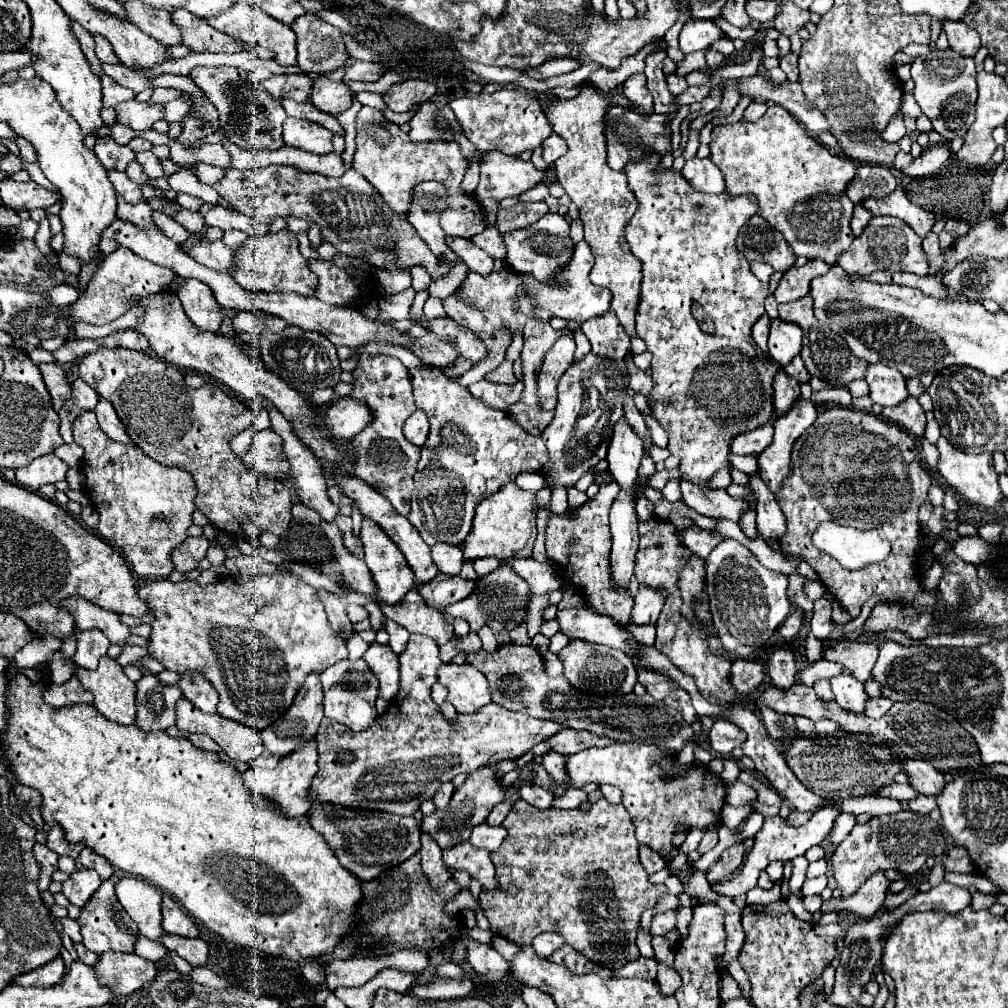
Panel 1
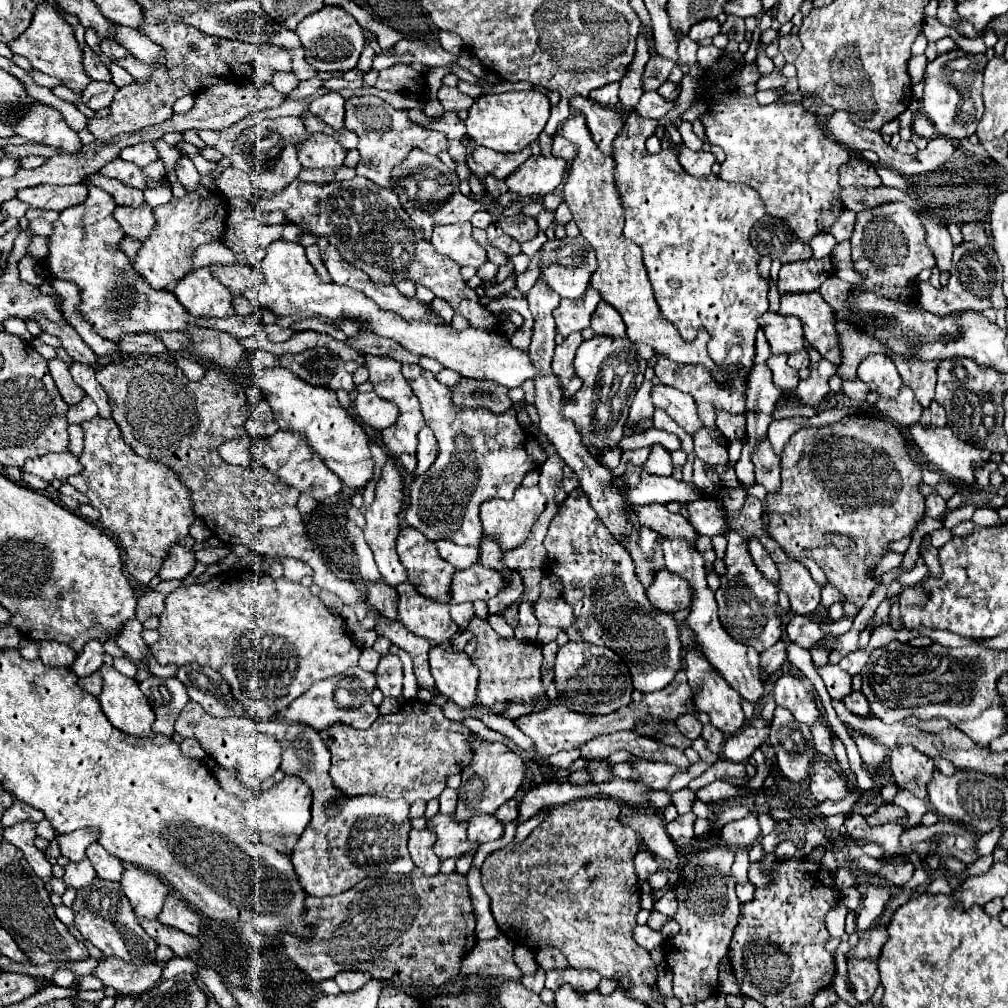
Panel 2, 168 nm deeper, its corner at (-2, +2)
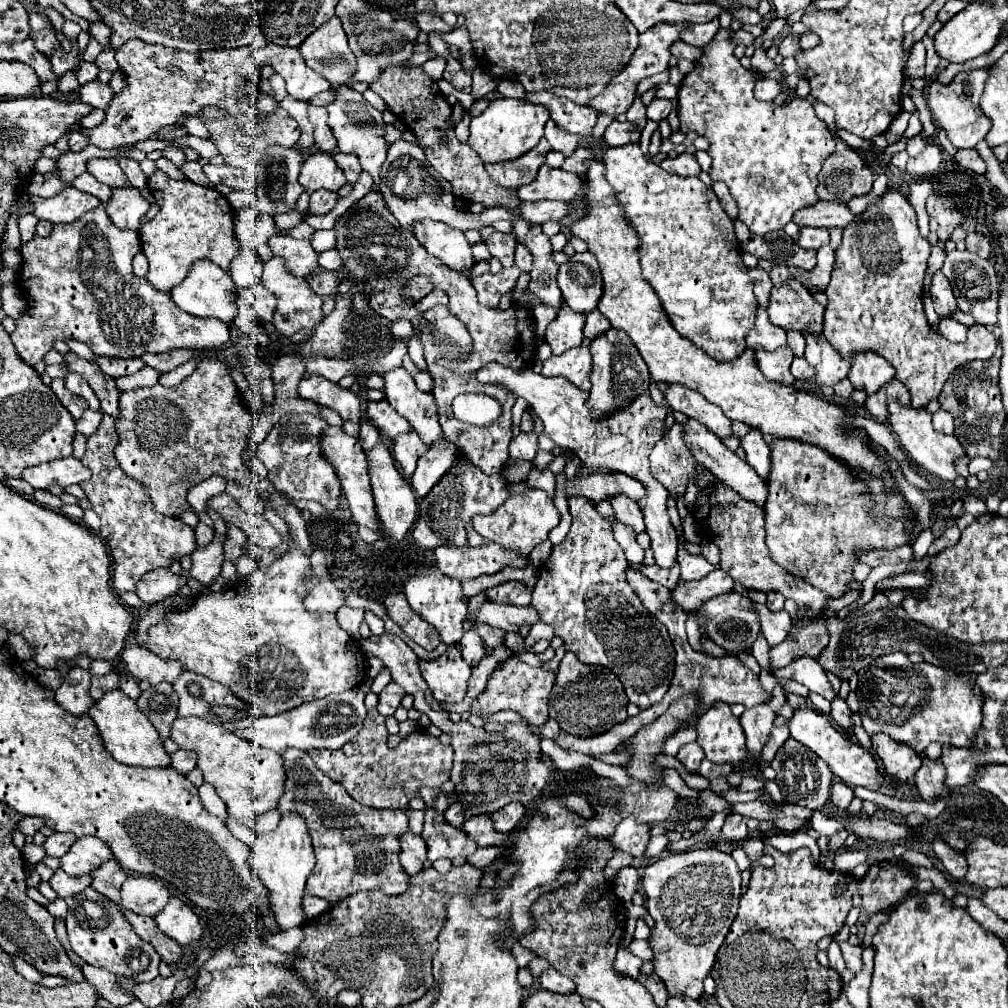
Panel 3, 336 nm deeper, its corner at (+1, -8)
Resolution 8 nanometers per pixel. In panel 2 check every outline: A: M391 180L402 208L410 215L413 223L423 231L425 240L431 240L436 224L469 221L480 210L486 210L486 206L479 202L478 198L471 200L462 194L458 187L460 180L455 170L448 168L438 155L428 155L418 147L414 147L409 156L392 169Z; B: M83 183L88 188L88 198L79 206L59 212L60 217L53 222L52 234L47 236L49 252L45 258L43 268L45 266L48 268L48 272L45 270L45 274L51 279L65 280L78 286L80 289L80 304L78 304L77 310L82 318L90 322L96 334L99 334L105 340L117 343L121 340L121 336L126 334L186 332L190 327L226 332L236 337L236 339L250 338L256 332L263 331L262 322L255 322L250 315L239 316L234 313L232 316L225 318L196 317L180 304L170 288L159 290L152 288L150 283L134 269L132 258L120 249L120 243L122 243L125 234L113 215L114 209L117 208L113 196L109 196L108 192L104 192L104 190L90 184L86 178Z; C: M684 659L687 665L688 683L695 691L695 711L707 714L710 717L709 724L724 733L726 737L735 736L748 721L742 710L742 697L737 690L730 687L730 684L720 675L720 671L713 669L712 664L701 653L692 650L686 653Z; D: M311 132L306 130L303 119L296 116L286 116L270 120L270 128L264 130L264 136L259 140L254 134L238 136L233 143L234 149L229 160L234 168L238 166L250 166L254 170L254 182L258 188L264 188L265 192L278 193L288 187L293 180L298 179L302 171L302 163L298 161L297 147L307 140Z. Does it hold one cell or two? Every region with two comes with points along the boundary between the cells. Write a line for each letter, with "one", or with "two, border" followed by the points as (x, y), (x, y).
A: one
B: one
C: one
D: one

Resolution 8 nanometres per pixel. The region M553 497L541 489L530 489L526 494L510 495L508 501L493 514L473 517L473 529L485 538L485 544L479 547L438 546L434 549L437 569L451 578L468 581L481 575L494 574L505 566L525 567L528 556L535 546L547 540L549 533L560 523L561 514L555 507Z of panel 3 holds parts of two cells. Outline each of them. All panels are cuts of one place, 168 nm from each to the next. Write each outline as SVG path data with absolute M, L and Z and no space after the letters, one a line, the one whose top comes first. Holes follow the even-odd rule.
M530 489L523 495L514 493L500 509L495 509L493 514L473 517L472 526L485 541L497 543L510 553L528 557L535 546L547 540L549 533L560 523L561 514L553 501L553 497L541 489Z
M485 541L479 547L438 546L433 552L437 569L461 582L494 574L505 566L525 567L528 562L528 557L510 553L491 541Z

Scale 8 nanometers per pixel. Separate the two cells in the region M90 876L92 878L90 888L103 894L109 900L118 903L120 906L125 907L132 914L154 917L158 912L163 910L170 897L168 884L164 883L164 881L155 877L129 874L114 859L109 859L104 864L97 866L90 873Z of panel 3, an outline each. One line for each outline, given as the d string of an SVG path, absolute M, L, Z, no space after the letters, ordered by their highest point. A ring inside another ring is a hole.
M109 859L90 873L92 878L90 888L119 904L120 888L127 880L128 875L129 872L124 871L118 862Z
M129 874L120 888L120 906L132 913L154 917L163 910L170 897L168 884L149 876Z

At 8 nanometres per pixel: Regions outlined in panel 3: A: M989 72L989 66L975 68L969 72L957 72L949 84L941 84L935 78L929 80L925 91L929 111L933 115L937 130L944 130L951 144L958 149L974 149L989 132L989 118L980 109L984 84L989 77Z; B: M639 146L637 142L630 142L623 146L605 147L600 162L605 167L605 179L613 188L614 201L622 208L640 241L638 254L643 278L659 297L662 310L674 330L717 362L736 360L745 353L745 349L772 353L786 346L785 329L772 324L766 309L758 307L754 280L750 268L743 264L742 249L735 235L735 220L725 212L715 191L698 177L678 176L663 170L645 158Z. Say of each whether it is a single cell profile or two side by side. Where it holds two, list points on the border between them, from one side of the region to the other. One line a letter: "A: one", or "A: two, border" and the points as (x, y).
A: one
B: two, border (758, 307), (754, 325), (745, 336), (746, 348)

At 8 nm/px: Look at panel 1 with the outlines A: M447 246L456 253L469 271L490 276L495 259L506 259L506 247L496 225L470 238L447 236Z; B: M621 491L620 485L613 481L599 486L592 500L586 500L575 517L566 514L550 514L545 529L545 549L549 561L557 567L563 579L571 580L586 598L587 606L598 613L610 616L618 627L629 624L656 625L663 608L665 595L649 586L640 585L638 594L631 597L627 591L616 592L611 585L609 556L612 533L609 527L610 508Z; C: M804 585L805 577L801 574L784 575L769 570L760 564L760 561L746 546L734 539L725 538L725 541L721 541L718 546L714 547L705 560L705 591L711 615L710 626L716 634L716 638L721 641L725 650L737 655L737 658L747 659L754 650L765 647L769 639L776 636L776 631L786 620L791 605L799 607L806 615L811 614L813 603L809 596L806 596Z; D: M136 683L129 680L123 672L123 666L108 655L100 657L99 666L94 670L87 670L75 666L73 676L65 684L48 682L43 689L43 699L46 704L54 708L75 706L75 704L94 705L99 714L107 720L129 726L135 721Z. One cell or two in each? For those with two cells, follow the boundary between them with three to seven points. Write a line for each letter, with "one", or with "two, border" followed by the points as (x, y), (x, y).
A: two, border (470, 238), (475, 245), (494, 259)
B: two, border (633, 597), (633, 606), (630, 611), (631, 623)
C: two, border (789, 575), (786, 596), (791, 604)
D: two, border (73, 676), (93, 696), (93, 704)

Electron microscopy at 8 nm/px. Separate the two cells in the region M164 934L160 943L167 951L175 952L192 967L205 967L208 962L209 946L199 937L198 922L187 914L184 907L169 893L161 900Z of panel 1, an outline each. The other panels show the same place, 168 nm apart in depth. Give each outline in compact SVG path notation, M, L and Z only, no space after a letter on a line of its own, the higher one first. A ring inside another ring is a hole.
M163 893L161 914L164 933L184 938L199 937L198 922L169 893Z
M164 933L160 943L192 967L205 967L208 962L209 946L201 937L184 938Z

